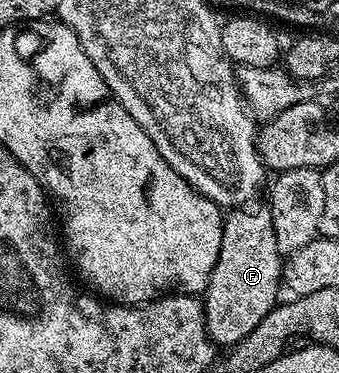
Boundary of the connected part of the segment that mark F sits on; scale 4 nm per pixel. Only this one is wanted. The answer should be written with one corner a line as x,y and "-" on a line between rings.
248,204
242,208
235,208
230,211
223,219
223,235
221,236
221,252
217,256
217,264
213,264
213,272
209,276
209,284
207,285
207,289
205,291
205,297
203,298
203,311
205,312
205,320
207,321
207,335
211,337
211,341
215,343
216,347
219,348
233,348
240,342
241,340
245,340
245,336
249,336
249,332
253,332
253,328
257,328
257,324
261,324
261,320
265,320
265,316
269,316
269,312
276,306
276,304
280,301
281,295
279,295
279,286
281,290
281,283
283,282
283,268
285,265
284,255
280,254
279,249
277,248
277,235
273,232
273,216
271,215
270,209
266,205
263,206
255,206
256,204

